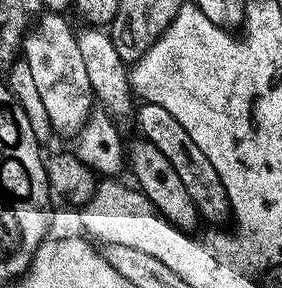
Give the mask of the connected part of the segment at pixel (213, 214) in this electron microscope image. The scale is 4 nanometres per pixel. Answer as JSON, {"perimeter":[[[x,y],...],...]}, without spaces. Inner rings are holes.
{"perimeter":[[[142,102],[137,105],[136,117],[138,116],[138,128],[141,135],[148,142],[152,142],[152,146],[156,146],[156,150],[160,150],[160,154],[164,154],[164,158],[168,158],[168,162],[172,162],[172,167],[176,170],[176,175],[180,177],[184,190],[188,190],[188,198],[198,208],[199,217],[205,221],[214,223],[214,226],[222,226],[226,220],[231,217],[230,200],[227,197],[227,190],[220,182],[220,174],[216,174],[216,168],[212,166],[212,162],[208,162],[208,158],[204,155],[204,150],[200,146],[196,146],[196,142],[192,142],[192,138],[188,135],[188,130],[184,130],[184,126],[180,122],[176,122],[176,118],[172,118],[172,114],[168,114],[168,110],[164,110],[164,106],[159,104],[151,104]]]}

